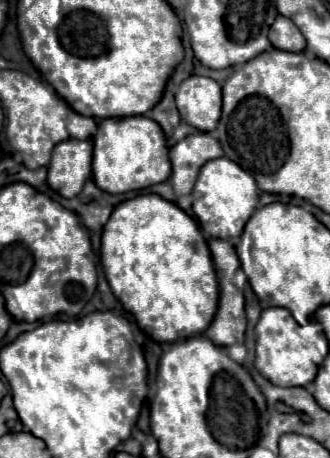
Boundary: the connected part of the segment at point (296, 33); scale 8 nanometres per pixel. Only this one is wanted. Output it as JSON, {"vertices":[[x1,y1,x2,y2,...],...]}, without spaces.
{"vertices":[[278,16,276,22,270,28,268,34,270,42,274,48,278,50,286,50,286,52,302,52,306,48,306,40,302,36,302,32,296,28,296,24,292,24,292,20,288,20,286,16]]}

